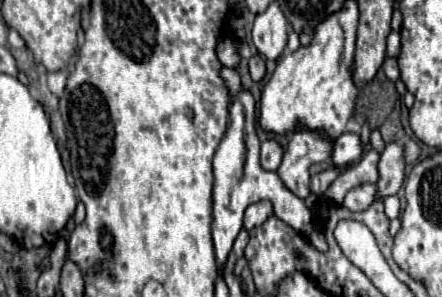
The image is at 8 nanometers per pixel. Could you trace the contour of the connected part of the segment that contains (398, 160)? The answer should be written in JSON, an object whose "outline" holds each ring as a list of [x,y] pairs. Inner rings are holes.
{"outline":[[[397,141],[387,143],[385,151],[381,153],[379,175],[381,175],[381,179],[377,181],[377,189],[379,189],[381,197],[395,195],[399,191],[399,187],[403,185],[405,157],[403,157],[403,147]]]}

